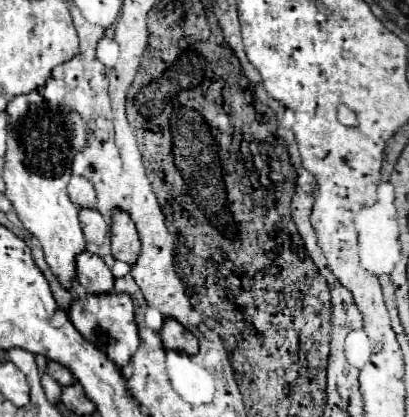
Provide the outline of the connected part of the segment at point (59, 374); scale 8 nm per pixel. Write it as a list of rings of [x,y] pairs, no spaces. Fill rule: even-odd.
[[[47,361],[47,373],[59,383],[59,385],[71,385],[75,379],[71,375],[71,371],[63,365],[59,365],[57,361]]]

